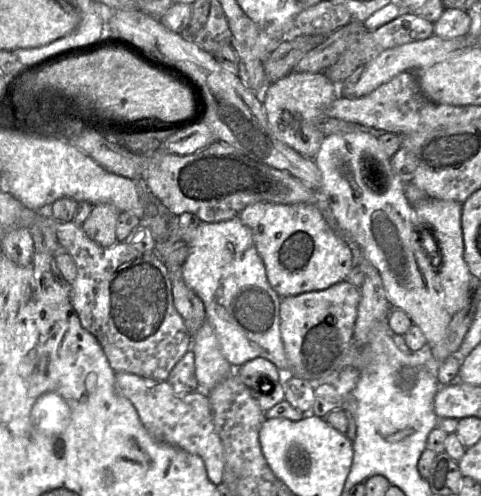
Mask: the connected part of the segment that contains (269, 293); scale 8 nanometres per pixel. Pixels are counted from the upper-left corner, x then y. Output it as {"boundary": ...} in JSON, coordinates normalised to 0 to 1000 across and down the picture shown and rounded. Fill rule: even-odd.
{"boundary":[[[491,435],[459,448],[416,448],[397,464],[374,458],[366,476],[385,482],[395,498],[378,542],[383,567],[420,605],[428,645],[443,657],[459,710],[480,740],[547,722],[599,754],[601,728],[582,671],[584,599],[557,569],[520,460]]]}

